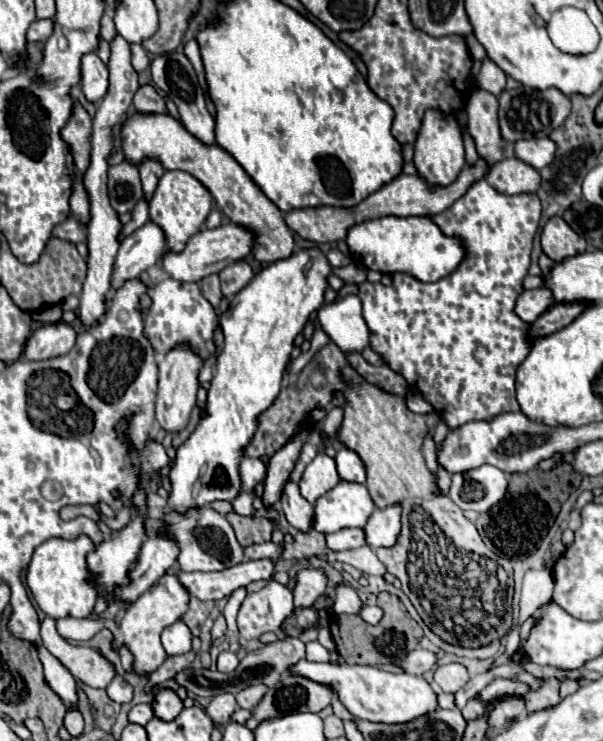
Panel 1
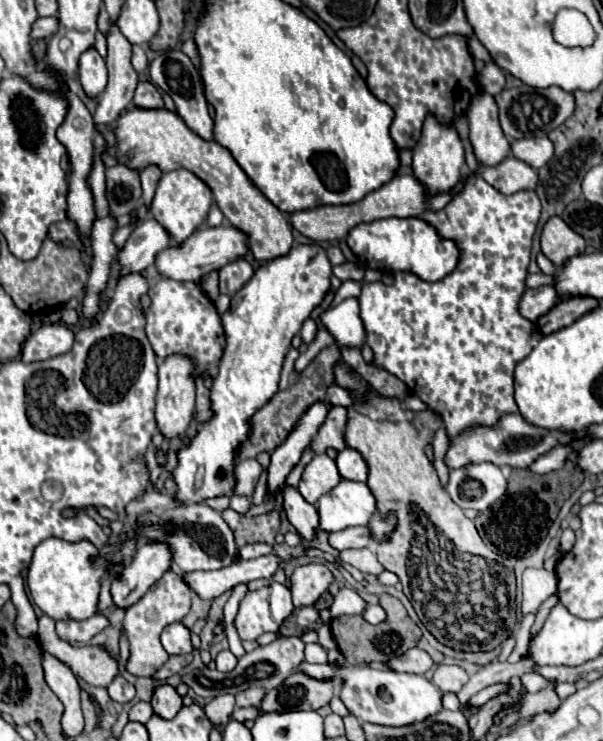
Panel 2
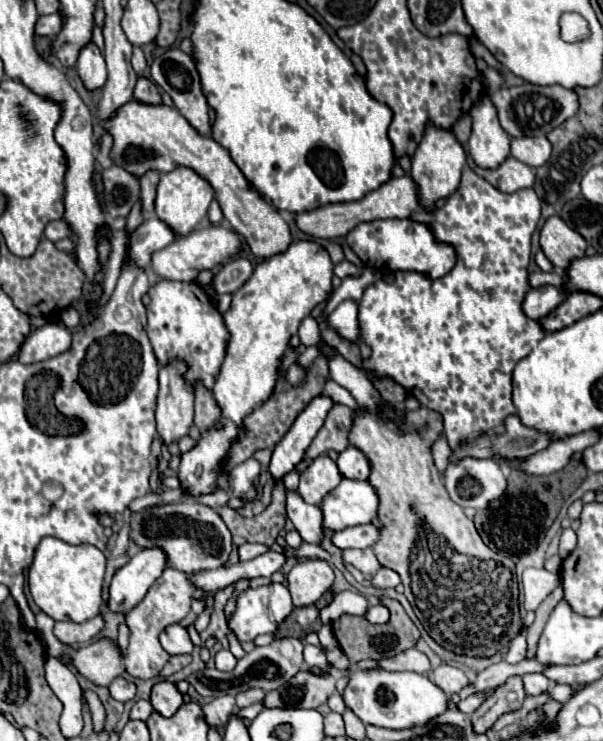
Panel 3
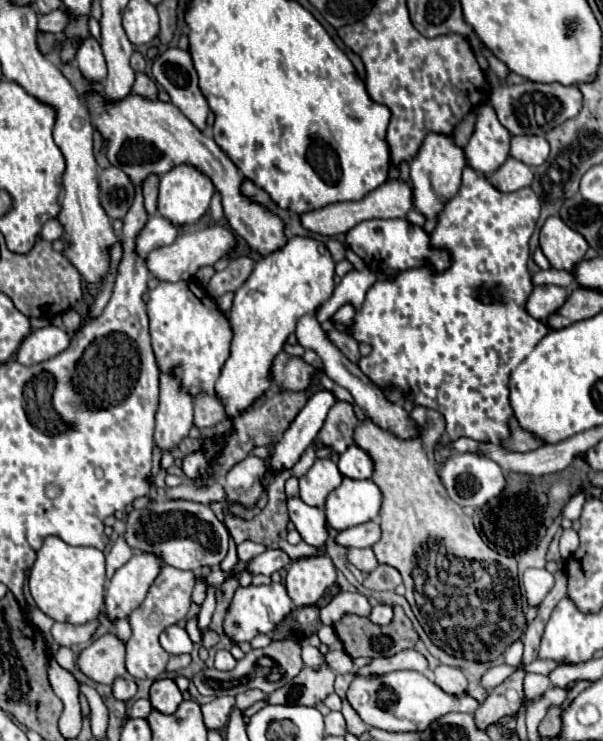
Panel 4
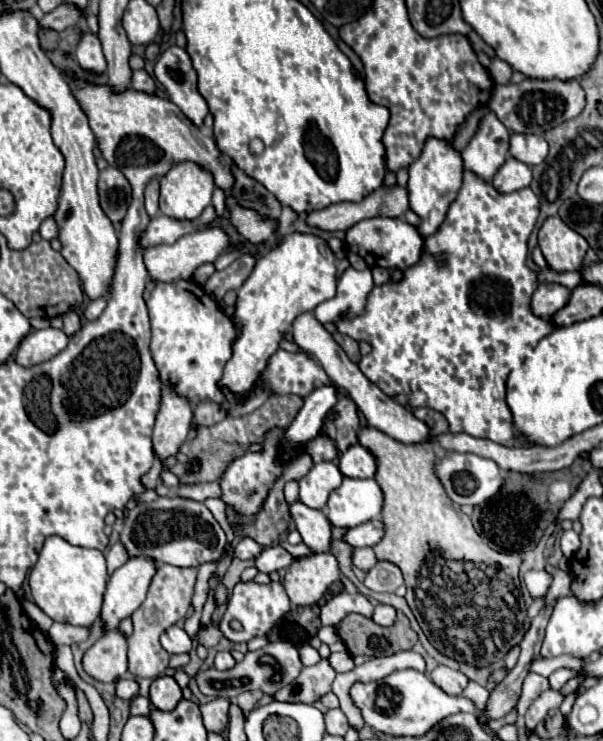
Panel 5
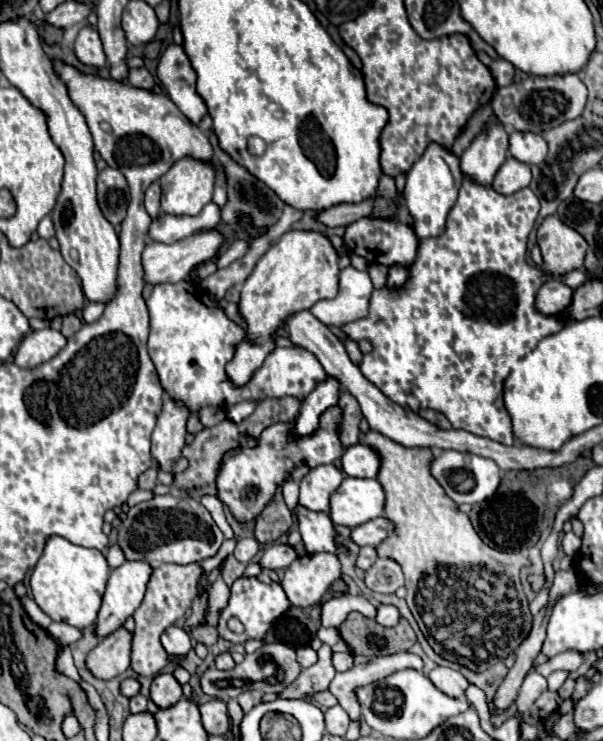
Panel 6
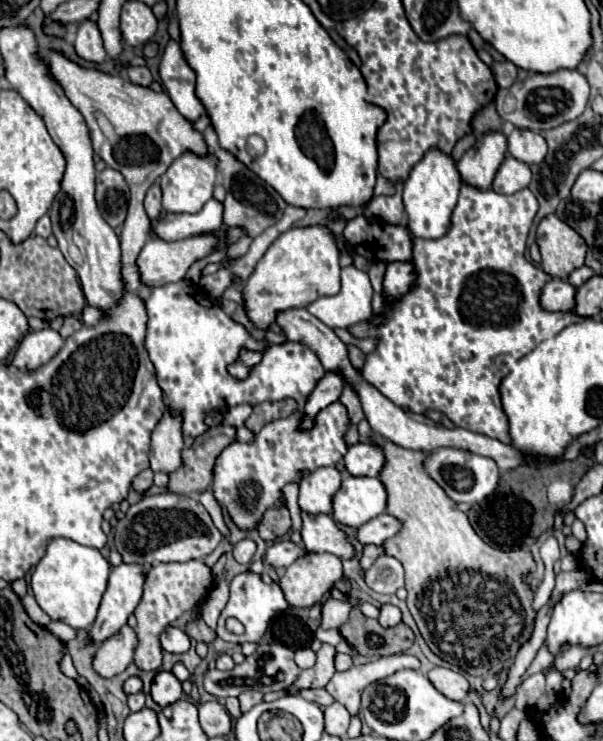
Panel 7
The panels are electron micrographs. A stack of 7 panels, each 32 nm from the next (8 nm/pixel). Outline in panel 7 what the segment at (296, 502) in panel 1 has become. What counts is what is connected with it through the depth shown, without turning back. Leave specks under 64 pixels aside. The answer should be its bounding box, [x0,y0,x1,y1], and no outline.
[302,512,356,560]

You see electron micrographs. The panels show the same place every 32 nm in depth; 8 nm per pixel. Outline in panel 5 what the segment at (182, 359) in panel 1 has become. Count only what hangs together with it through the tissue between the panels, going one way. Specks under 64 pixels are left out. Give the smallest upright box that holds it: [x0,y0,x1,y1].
[152,386,192,462]

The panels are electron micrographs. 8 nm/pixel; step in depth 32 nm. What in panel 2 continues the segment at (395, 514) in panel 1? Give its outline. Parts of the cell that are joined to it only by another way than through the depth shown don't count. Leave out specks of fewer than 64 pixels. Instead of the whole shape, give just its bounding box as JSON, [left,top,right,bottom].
[370,514,396,542]

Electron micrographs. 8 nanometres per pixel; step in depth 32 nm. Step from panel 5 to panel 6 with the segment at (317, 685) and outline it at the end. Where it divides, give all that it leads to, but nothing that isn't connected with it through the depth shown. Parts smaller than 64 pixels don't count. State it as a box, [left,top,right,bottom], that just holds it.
[280,644,336,698]

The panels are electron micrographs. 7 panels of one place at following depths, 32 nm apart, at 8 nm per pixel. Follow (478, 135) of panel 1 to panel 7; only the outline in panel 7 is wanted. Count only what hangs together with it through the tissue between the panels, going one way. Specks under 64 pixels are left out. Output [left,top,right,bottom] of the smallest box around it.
[458,132,506,188]

